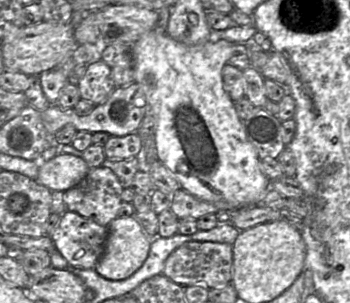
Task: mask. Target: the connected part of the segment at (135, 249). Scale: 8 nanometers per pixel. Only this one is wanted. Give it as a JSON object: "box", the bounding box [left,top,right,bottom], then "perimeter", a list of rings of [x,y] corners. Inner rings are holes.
{"box":[94,217,152,280],"perimeter":[[[117,217],[108,228],[106,249],[94,270],[109,280],[125,280],[147,259],[152,239],[132,217]]]}

